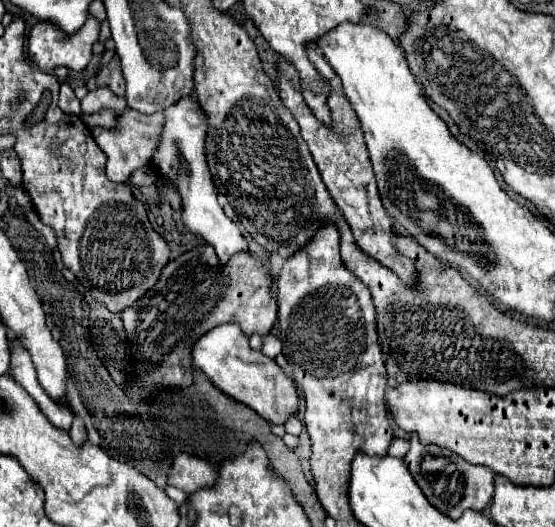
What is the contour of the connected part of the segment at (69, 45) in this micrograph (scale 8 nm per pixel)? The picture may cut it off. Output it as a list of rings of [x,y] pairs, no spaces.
[[[88,17],[84,27],[80,31],[76,31],[74,35],[66,35],[60,27],[56,27],[52,21],[40,21],[32,31],[30,31],[30,39],[28,39],[28,55],[30,59],[42,69],[42,71],[52,71],[60,65],[72,69],[72,71],[80,71],[88,65],[88,61],[92,59],[92,47],[98,41],[100,35],[100,21],[96,17]]]

